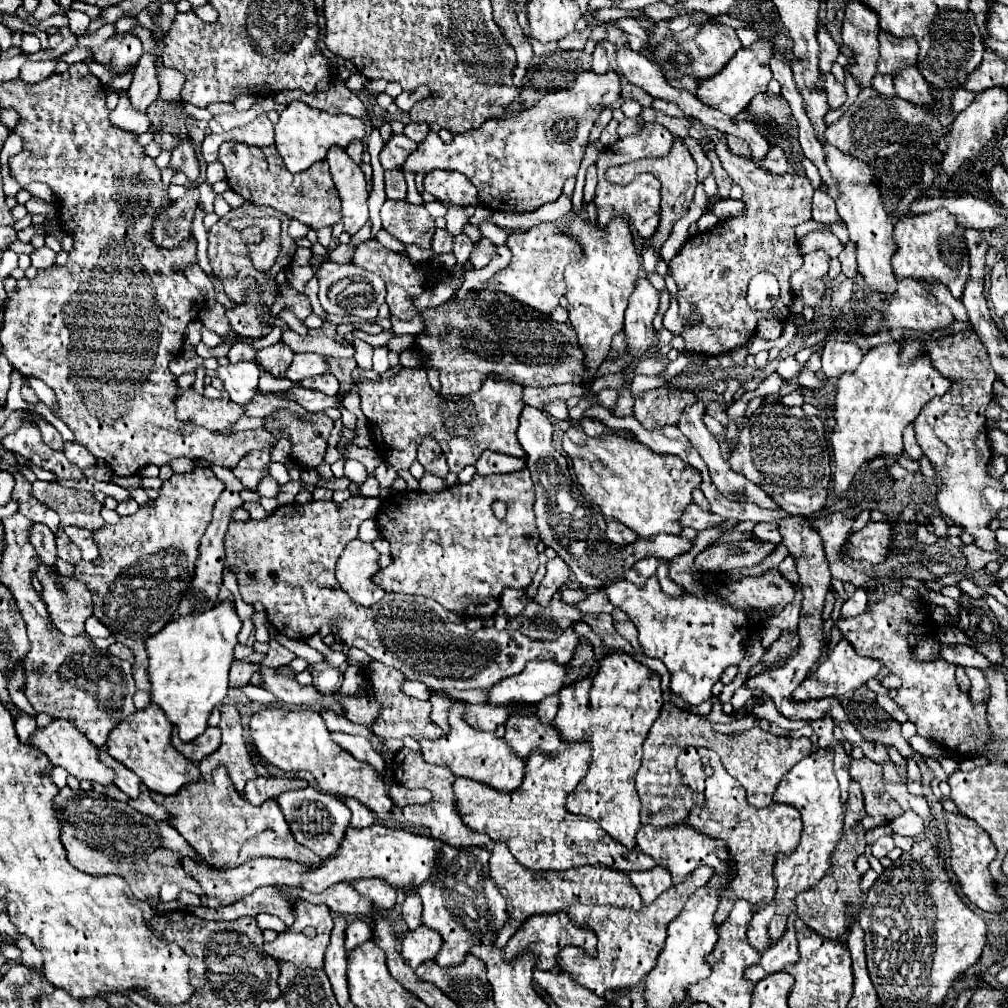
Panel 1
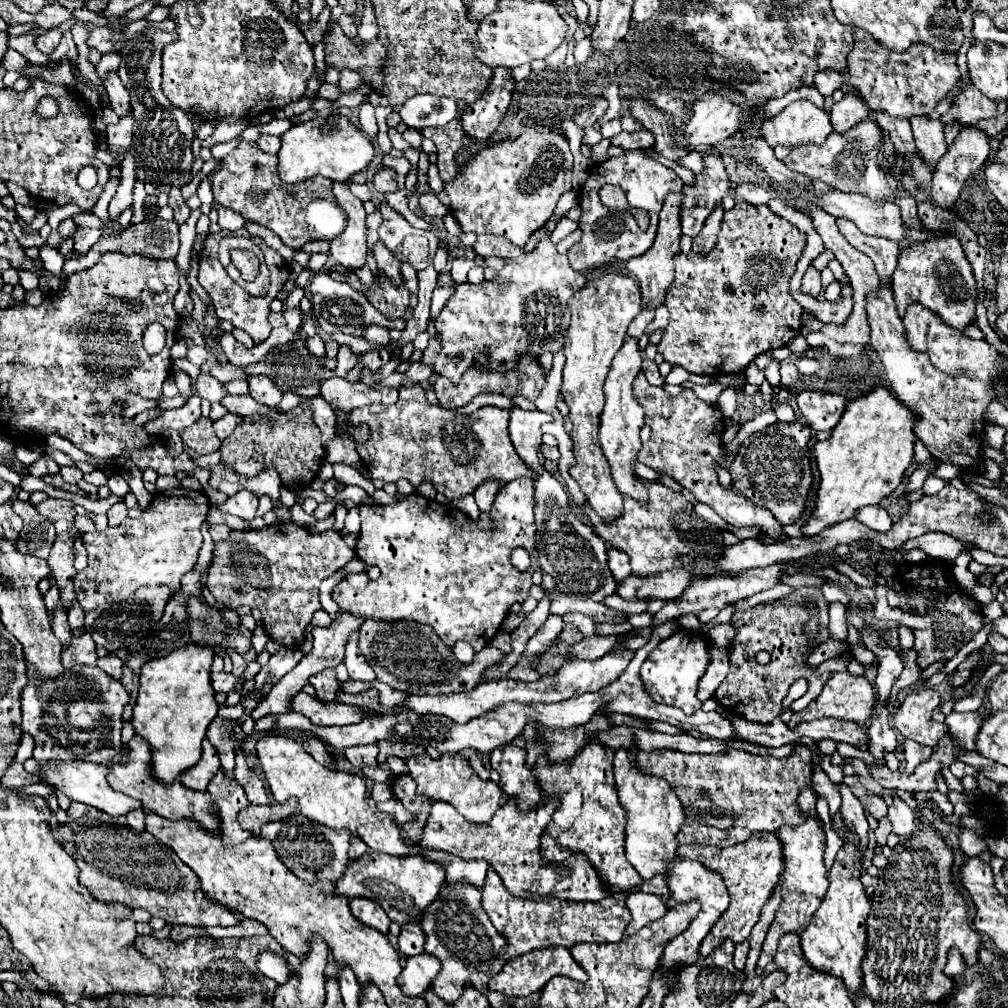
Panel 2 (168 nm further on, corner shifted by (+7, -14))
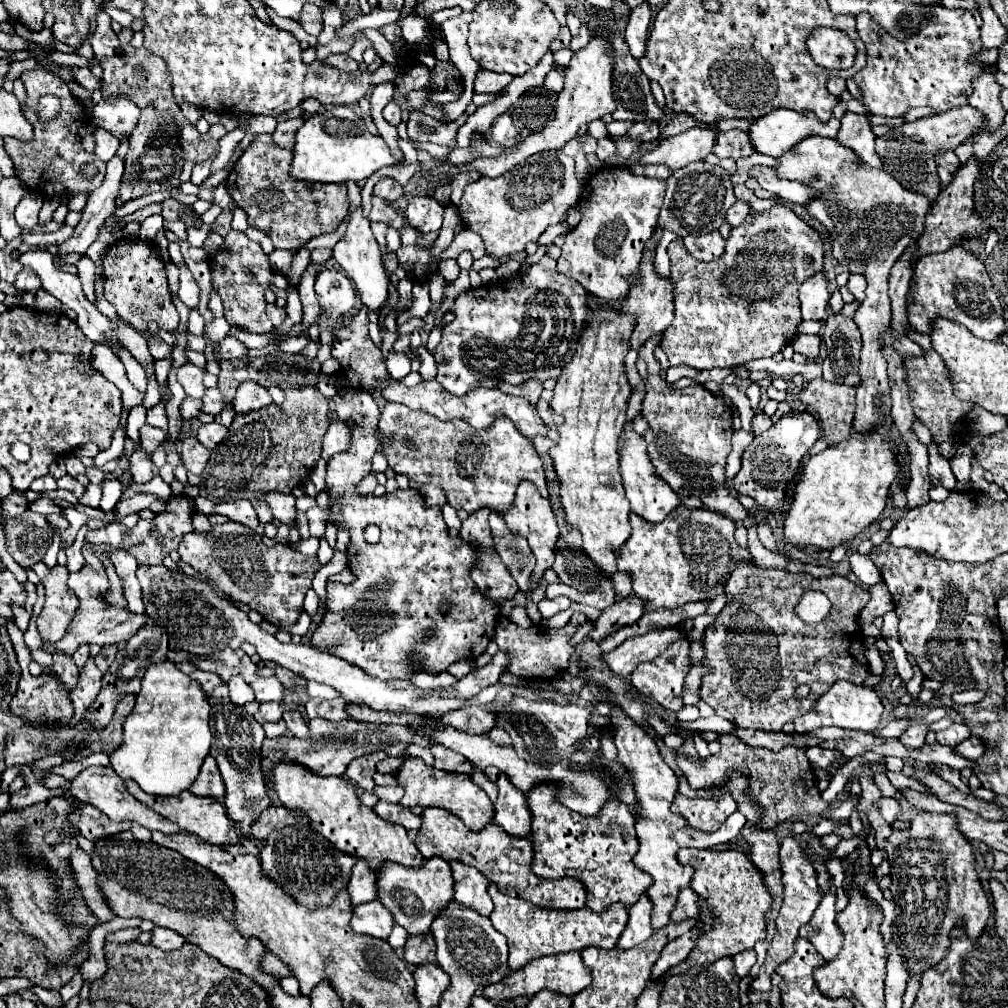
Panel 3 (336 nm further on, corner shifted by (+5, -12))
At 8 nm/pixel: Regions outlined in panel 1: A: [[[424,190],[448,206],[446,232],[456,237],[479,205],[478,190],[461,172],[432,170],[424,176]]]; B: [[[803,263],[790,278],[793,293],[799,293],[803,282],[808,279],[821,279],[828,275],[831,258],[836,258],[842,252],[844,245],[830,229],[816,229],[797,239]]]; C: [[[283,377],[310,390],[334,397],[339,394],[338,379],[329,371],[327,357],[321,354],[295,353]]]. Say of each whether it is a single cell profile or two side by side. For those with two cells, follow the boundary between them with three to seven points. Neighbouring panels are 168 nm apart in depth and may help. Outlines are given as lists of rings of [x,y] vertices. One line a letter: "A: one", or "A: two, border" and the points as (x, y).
A: two, border (448, 206), (473, 204), (475, 206)
B: two, border (803, 255), (810, 251), (823, 249), (831, 257)
C: two, border (328, 371), (304, 377), (299, 383)

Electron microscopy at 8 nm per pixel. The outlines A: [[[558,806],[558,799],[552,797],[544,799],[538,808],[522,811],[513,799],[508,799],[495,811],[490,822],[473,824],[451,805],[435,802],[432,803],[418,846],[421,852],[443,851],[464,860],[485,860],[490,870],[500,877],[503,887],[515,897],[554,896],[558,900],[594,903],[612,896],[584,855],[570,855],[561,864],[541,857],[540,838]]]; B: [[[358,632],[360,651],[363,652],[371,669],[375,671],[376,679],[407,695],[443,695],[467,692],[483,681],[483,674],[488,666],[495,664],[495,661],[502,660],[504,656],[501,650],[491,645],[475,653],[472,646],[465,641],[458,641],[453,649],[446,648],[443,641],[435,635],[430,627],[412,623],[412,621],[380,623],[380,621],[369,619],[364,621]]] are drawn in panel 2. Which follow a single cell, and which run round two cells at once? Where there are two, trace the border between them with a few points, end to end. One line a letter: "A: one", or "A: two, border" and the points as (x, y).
A: one
B: two, border (452, 649), (451, 654), (464, 666), (472, 660), (475, 653)

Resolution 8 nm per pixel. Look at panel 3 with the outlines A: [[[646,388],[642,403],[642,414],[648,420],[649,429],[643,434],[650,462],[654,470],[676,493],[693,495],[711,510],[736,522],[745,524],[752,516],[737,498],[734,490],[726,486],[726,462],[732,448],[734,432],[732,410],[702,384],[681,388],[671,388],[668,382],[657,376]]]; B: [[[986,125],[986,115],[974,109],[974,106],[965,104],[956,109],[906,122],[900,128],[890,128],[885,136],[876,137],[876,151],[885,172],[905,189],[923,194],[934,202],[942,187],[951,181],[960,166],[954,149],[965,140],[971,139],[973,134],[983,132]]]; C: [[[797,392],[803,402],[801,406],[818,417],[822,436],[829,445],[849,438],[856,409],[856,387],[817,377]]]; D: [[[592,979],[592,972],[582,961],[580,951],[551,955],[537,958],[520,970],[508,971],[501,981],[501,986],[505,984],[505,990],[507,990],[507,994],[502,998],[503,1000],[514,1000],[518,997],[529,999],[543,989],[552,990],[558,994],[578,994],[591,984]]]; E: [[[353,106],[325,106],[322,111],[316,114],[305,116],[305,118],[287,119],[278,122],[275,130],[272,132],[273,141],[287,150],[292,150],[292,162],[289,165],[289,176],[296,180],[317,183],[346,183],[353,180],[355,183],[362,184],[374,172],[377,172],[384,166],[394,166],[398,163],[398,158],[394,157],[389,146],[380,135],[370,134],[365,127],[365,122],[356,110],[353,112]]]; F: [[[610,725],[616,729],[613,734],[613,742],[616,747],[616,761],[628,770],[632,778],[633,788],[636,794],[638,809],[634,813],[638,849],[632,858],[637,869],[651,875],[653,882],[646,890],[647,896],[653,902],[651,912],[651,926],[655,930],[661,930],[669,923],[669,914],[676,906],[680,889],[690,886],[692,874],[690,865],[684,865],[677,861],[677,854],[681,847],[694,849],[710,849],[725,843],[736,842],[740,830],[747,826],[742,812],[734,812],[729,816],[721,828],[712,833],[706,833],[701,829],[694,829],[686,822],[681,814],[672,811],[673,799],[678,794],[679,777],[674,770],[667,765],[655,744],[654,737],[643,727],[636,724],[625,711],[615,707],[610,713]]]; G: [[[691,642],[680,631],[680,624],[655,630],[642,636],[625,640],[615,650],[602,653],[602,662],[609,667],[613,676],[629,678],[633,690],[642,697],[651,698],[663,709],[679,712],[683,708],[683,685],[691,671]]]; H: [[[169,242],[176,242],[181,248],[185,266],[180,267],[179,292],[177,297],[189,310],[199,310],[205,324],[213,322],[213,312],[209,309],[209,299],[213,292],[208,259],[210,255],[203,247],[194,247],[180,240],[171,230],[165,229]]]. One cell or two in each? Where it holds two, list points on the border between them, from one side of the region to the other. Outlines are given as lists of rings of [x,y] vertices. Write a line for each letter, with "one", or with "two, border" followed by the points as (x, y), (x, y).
A: one
B: two, border (953, 149), (944, 148), (934, 158), (937, 176), (943, 185)
C: one
D: one
E: two, border (304, 118), (294, 134), (292, 149)
F: one
G: two, border (683, 637), (678, 637), (672, 641), (653, 659), (643, 661), (630, 674), (629, 678)
H: two, border (185, 265), (199, 288), (198, 309)

